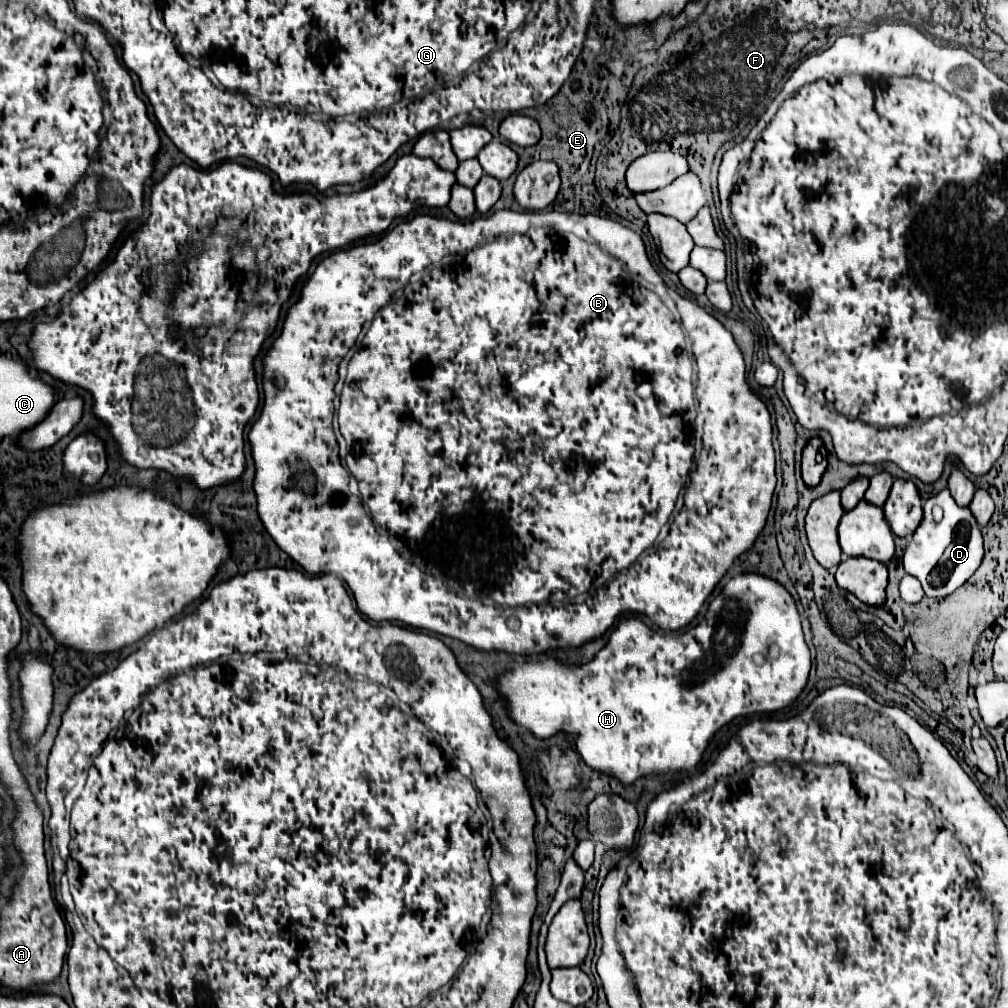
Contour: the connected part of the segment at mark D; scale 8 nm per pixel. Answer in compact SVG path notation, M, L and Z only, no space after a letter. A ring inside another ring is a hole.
M947 488L925 500L923 512L925 512L923 522L919 524L919 528L911 536L911 542L905 548L903 566L907 574L915 576L921 582L927 596L947 596L955 592L959 586L963 586L981 566L983 560L981 526L977 524L969 506L959 506ZM935 504L943 508L943 518L939 522L931 514L931 508Z

